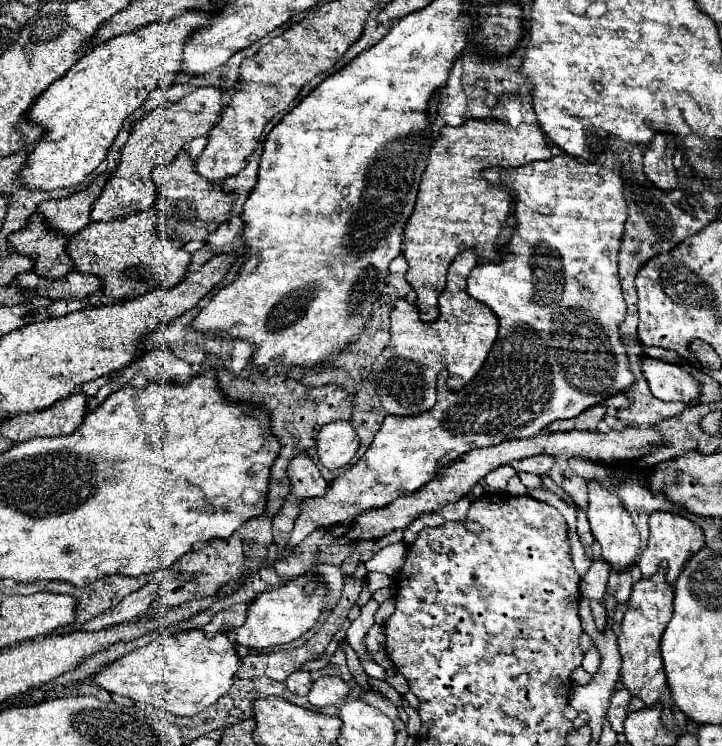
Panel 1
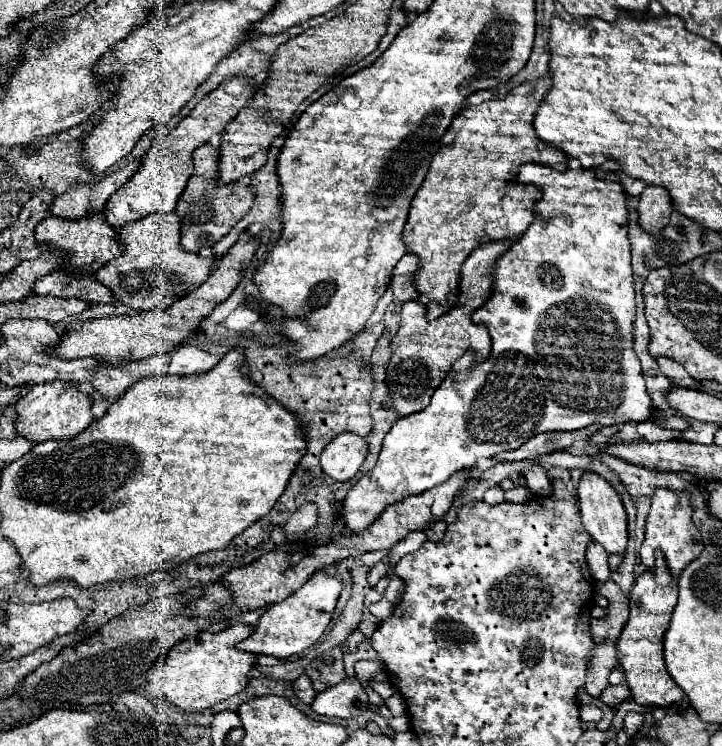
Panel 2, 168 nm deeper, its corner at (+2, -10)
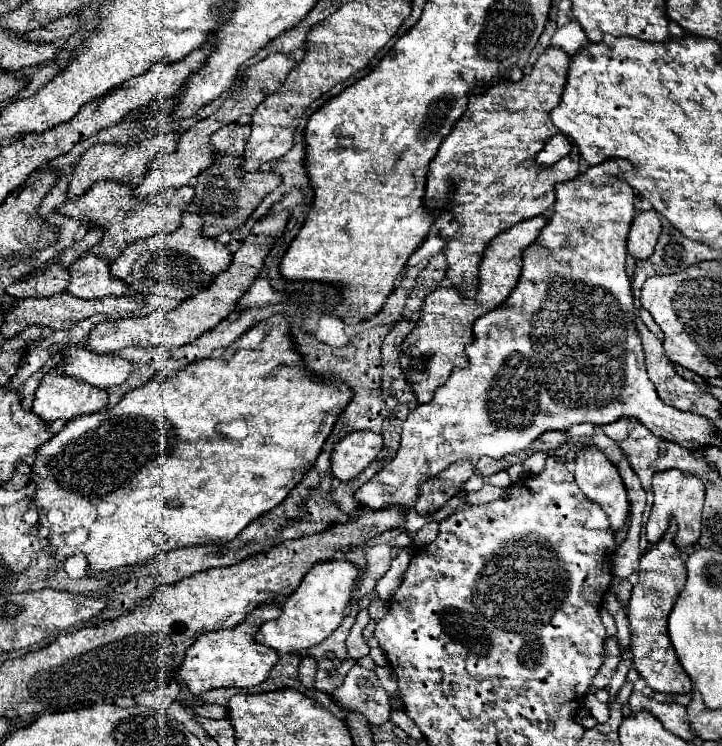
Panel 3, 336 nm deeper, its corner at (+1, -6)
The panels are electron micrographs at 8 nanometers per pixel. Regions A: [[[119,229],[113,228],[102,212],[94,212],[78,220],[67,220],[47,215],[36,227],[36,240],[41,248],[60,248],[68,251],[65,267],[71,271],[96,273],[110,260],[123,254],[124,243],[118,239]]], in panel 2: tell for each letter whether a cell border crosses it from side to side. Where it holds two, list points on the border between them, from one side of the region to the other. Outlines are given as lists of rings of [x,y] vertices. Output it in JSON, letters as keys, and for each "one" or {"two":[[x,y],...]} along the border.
{"A":"one"}

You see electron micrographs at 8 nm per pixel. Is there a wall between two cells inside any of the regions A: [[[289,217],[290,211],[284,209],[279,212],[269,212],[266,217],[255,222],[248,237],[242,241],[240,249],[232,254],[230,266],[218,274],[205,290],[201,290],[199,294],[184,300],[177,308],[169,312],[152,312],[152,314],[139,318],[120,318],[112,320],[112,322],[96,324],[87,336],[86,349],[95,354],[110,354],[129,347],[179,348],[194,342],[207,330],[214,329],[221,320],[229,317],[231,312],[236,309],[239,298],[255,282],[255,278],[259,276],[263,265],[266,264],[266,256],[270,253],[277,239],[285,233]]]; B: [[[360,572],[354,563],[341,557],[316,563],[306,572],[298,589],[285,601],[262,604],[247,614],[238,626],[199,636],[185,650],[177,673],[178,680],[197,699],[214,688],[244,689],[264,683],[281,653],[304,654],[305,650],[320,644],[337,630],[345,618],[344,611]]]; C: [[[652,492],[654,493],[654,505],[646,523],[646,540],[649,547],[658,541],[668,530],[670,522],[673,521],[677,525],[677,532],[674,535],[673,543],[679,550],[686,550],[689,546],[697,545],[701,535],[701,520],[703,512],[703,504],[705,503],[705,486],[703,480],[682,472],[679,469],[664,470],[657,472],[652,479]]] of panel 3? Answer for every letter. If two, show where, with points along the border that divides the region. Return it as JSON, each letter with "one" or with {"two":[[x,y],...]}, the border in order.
{"A":"one","B":{"two":[[280,604],[277,616],[267,620],[253,636],[258,643],[280,653]]},"C":"one"}

